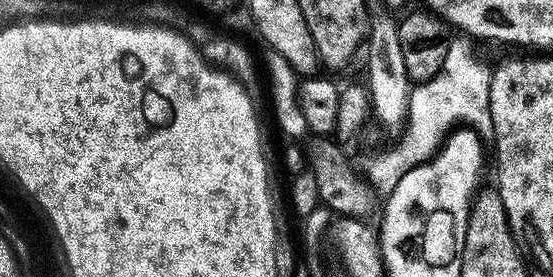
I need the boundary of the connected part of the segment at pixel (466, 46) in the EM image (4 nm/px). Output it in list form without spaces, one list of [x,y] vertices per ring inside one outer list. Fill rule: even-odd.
[[[465,34],[451,35],[441,70],[430,81],[415,83],[411,87],[406,126],[398,138],[398,148],[388,149],[383,156],[372,157],[364,167],[364,175],[375,192],[389,194],[396,190],[396,182],[400,182],[408,170],[430,159],[441,147],[451,128],[458,123],[473,128],[484,142],[493,141],[494,127],[490,109],[492,68],[482,61],[477,47],[479,45]]]

